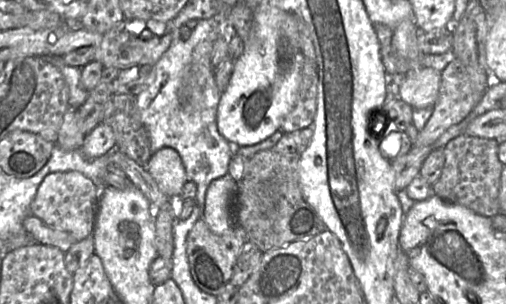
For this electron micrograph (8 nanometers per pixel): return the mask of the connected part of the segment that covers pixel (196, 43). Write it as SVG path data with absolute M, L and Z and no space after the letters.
M215 17L198 20L187 42L180 37L180 29L177 26L167 25L166 30L171 33L172 42L153 65L149 84L136 95L137 107L149 134L152 154L164 147L177 151L184 165L187 180L197 185L196 202L201 202L206 200L211 182L228 174L229 162L234 154L233 145L218 130L217 112L223 92L219 91L210 67L214 43L221 36L220 23Z

